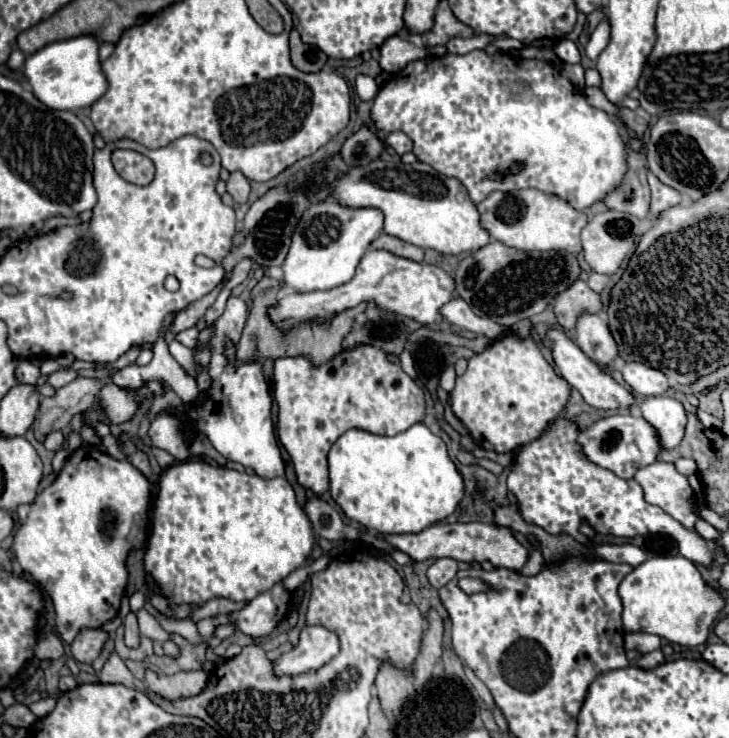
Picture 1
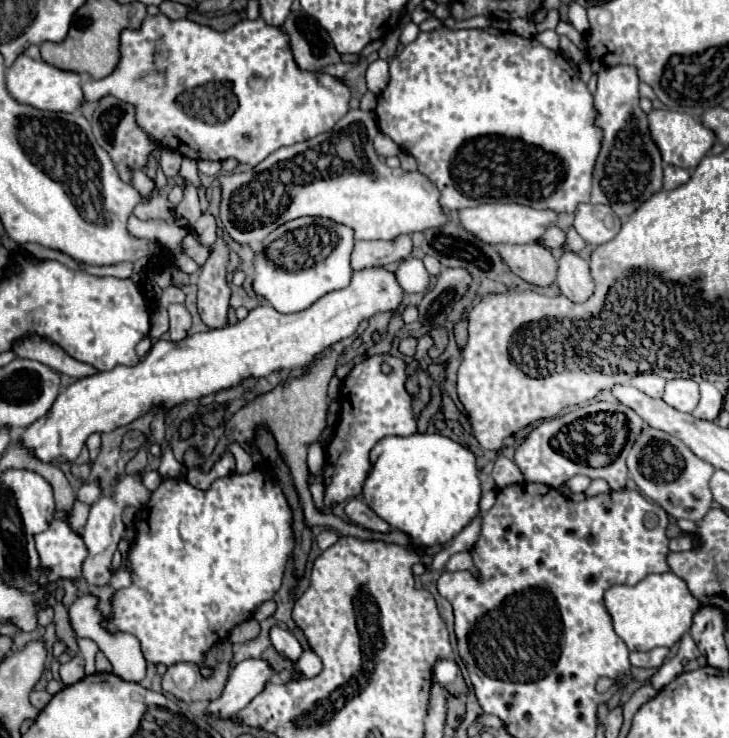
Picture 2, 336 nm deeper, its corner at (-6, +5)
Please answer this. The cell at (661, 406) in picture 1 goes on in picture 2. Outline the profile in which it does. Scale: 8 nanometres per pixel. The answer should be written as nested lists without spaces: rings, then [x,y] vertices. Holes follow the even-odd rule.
[[[669,380],[663,400],[679,412],[693,412],[699,402],[699,384],[693,380]]]

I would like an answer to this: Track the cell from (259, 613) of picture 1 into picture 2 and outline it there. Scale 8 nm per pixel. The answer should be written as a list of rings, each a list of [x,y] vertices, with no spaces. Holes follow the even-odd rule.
[[[273,626],[269,630],[269,636],[271,636],[271,642],[281,656],[285,656],[289,660],[297,660],[301,656],[301,646],[299,646],[297,638],[291,632],[287,632],[285,628]]]

